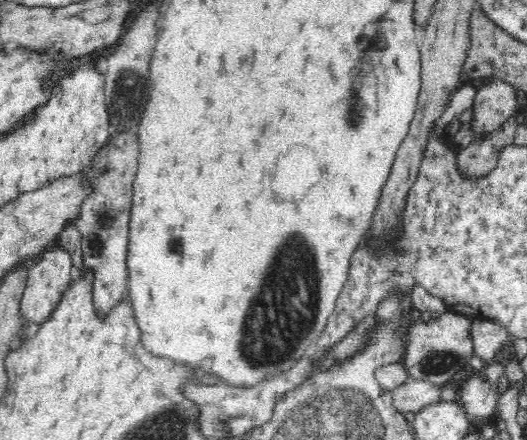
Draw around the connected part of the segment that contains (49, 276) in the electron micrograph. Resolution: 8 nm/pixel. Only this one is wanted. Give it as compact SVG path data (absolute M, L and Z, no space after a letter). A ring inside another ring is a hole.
M60 247L52 248L44 252L41 257L42 259L34 263L27 271L18 310L22 322L32 322L32 324L39 324L40 326L53 316L65 292L73 283L72 261L70 261L70 255L64 249Z

